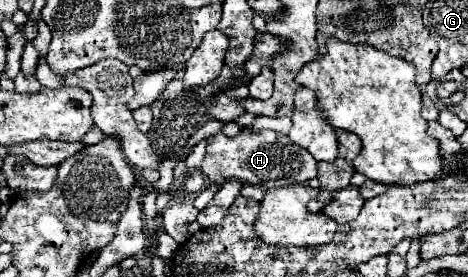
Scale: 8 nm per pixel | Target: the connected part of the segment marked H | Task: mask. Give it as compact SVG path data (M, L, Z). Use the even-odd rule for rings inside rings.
M242 128L238 136L230 138L226 134L216 134L208 138L206 156L202 162L202 174L208 184L222 184L224 180L242 180L246 184L262 186L264 190L290 186L290 184L304 184L318 176L316 160L312 154L294 142L286 134L276 130L260 130L252 132L250 128Z

